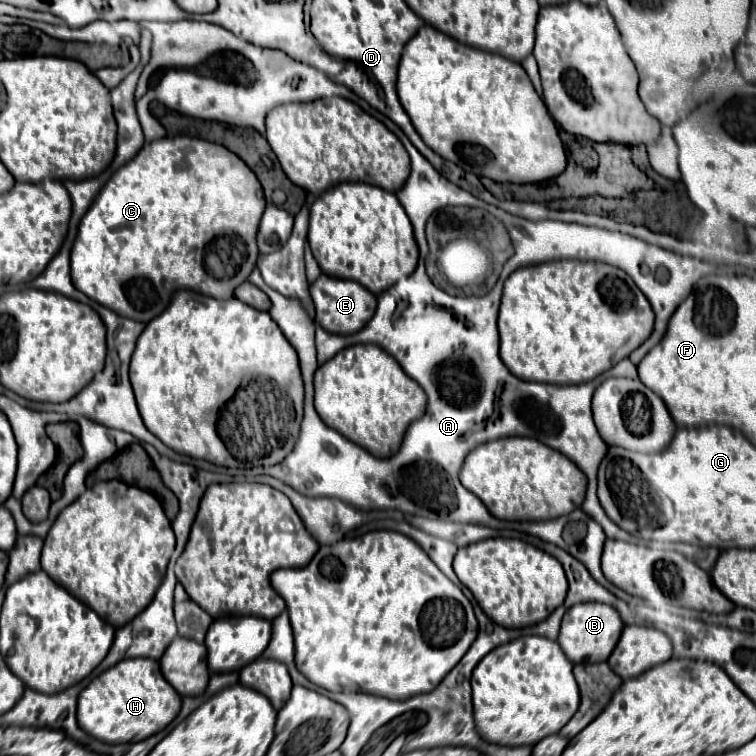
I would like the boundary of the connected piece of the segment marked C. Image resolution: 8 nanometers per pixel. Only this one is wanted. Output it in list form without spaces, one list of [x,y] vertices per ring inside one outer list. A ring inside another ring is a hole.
[[[189,136],[153,140],[153,142],[145,144],[133,160],[129,160],[119,170],[115,170],[115,174],[107,180],[107,184],[95,196],[95,202],[91,204],[87,214],[81,218],[77,238],[75,238],[75,244],[71,248],[71,272],[73,272],[71,280],[73,280],[73,286],[77,290],[81,290],[85,296],[89,296],[91,300],[115,310],[119,316],[139,320],[139,322],[149,322],[151,318],[159,316],[167,308],[171,296],[183,288],[195,290],[199,294],[213,296],[219,300],[233,298],[235,286],[243,284],[255,266],[255,260],[257,260],[255,234],[257,234],[259,218],[261,218],[263,210],[265,210],[265,198],[263,198],[263,190],[261,190],[257,176],[245,166],[245,162],[241,158],[237,158],[225,146],[219,146],[219,144],[201,140],[201,138],[189,138]]]

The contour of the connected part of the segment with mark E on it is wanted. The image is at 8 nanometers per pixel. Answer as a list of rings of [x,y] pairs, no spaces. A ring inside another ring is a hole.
[[[321,274],[315,282],[309,284],[309,294],[313,298],[315,312],[317,312],[315,322],[325,330],[331,330],[331,334],[351,334],[351,330],[361,330],[371,320],[371,314],[375,312],[377,296],[355,280],[339,280]]]

